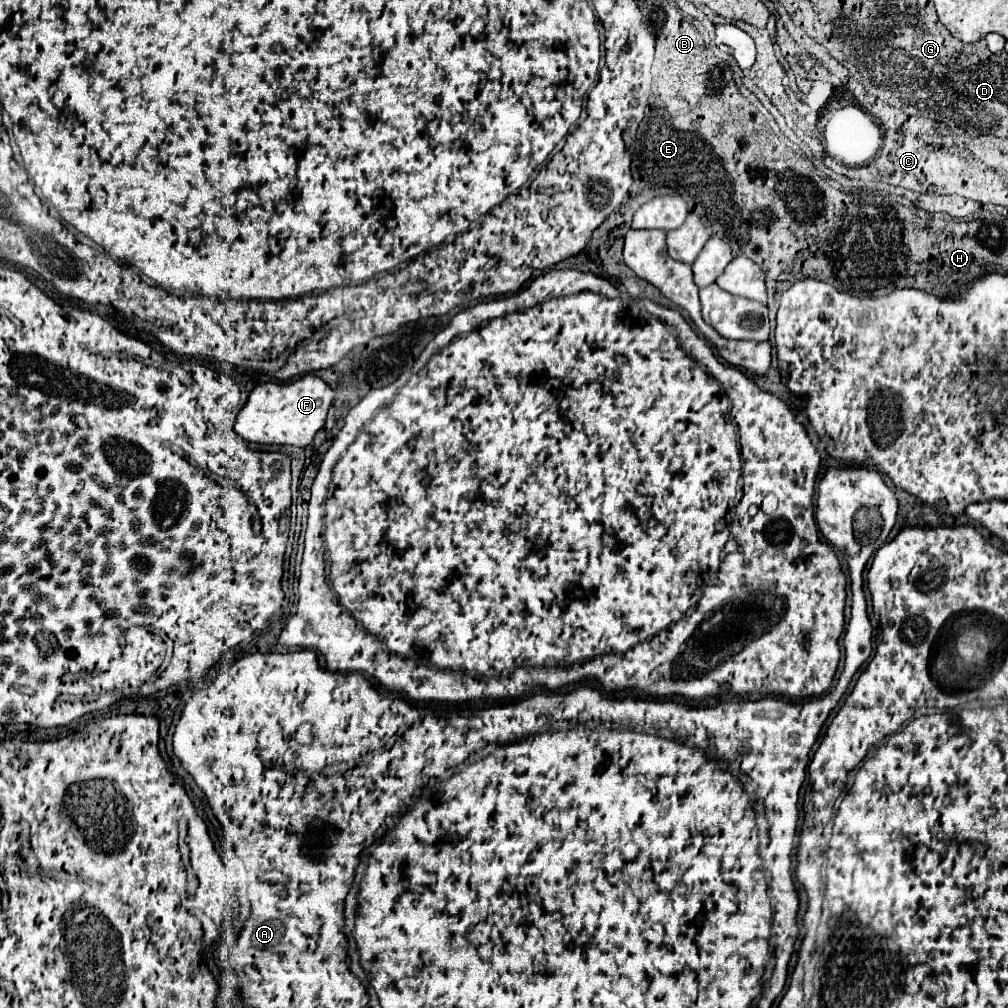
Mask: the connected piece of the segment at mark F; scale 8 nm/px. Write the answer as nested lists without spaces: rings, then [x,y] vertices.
[[[303,375],[289,383],[257,385],[251,391],[245,407],[237,415],[235,431],[245,441],[259,445],[307,447],[313,441],[315,433],[323,429],[331,403],[333,403],[331,387],[315,375]]]

